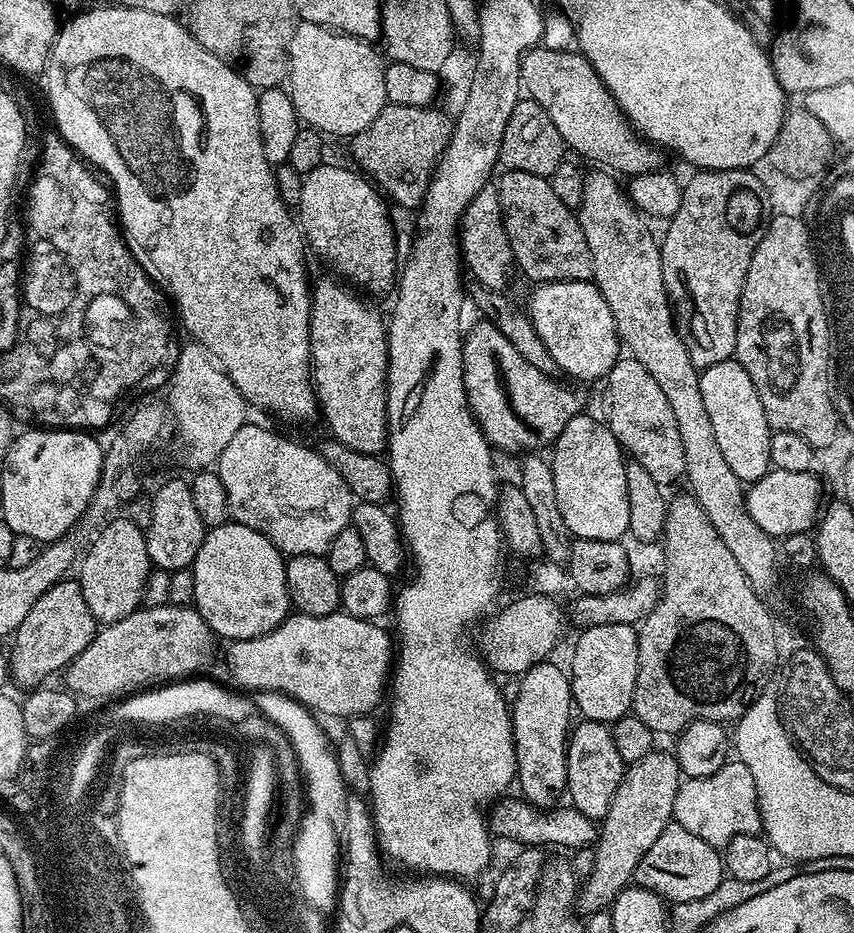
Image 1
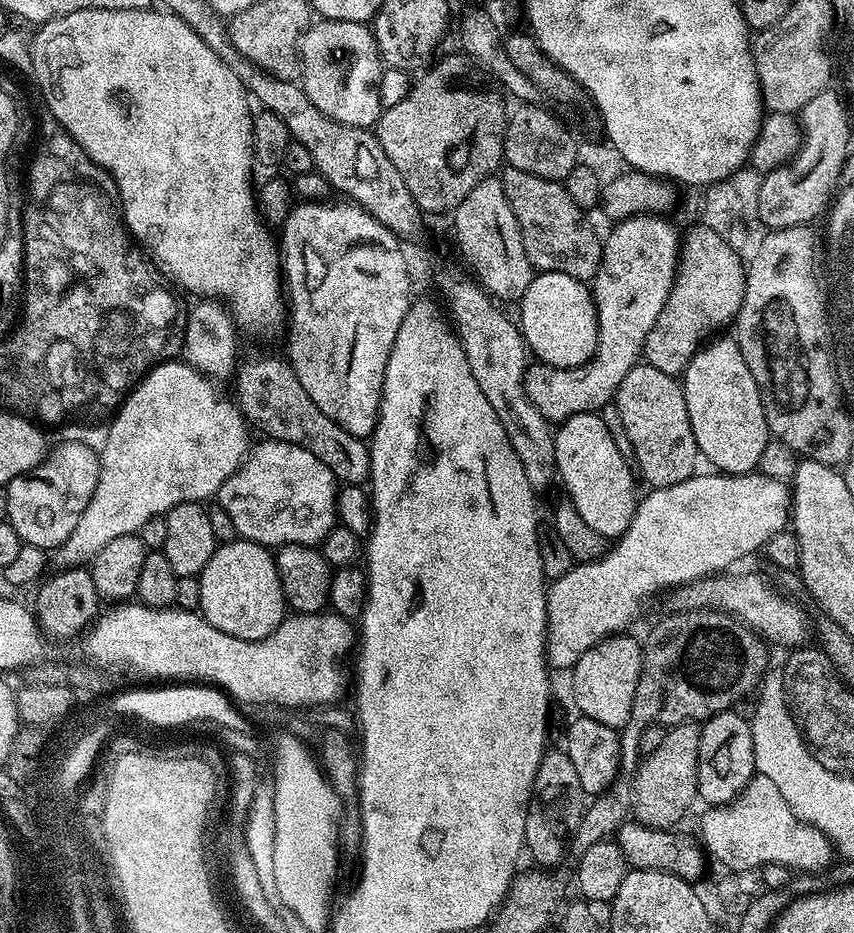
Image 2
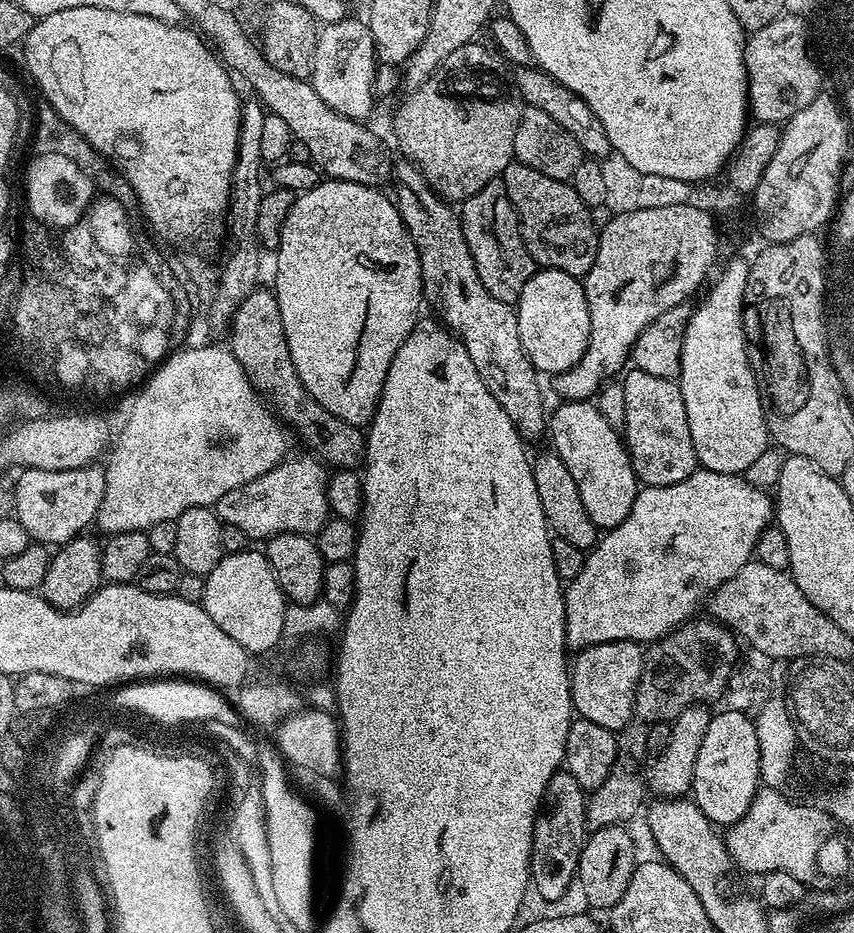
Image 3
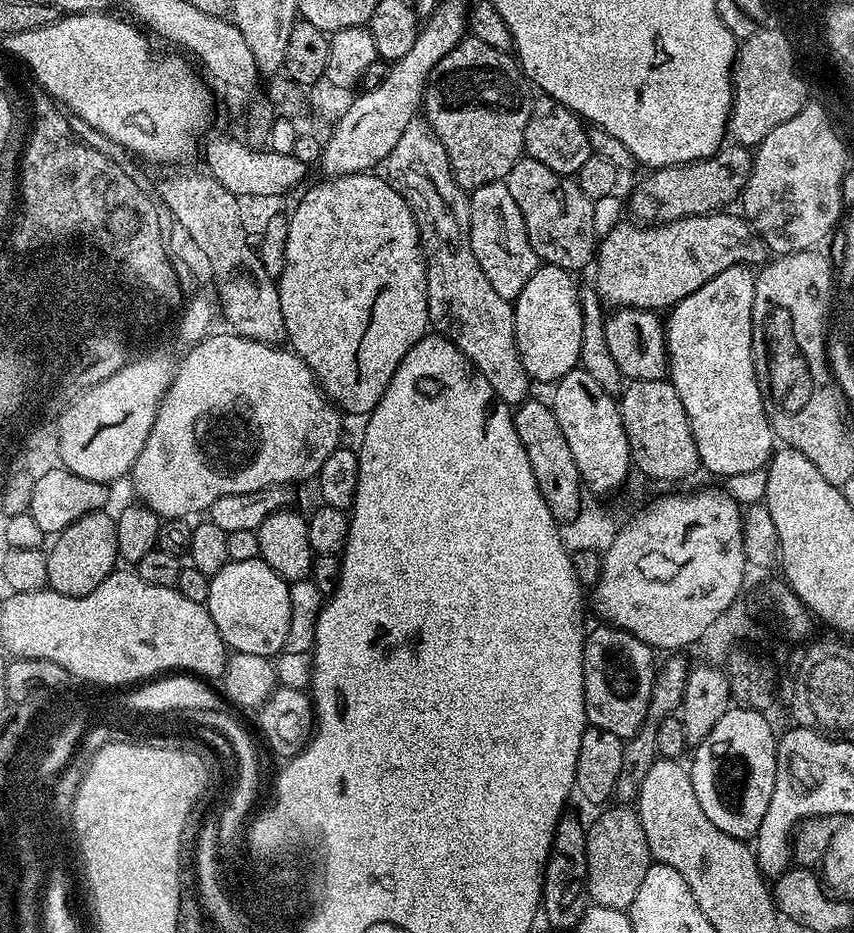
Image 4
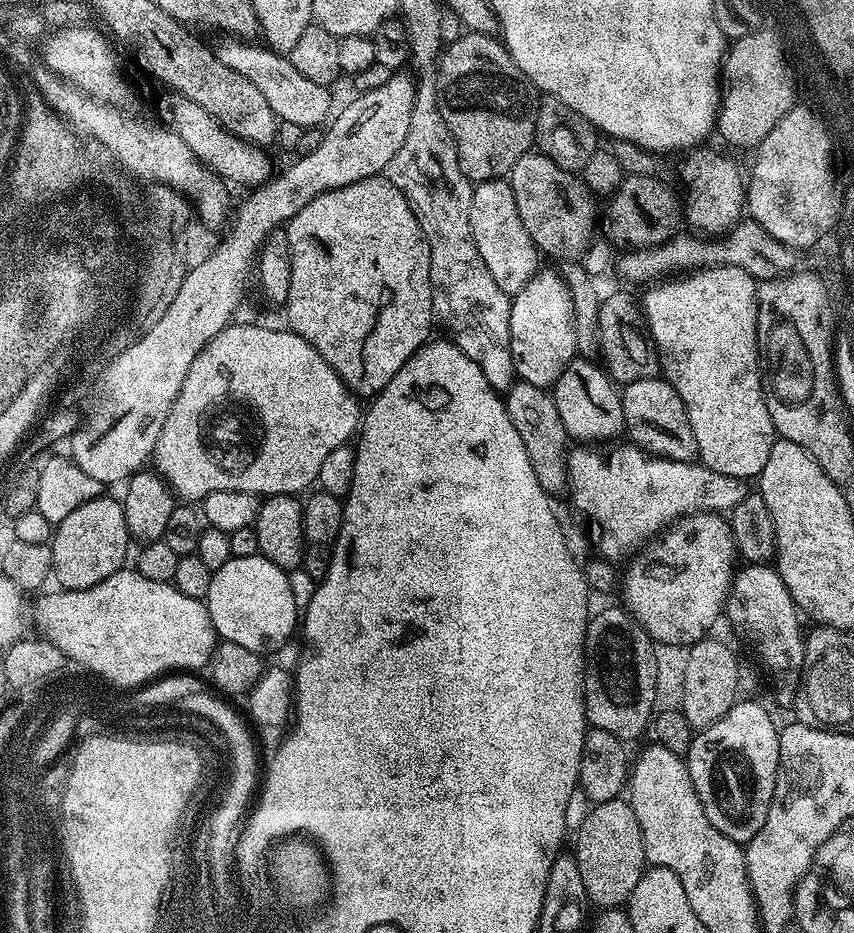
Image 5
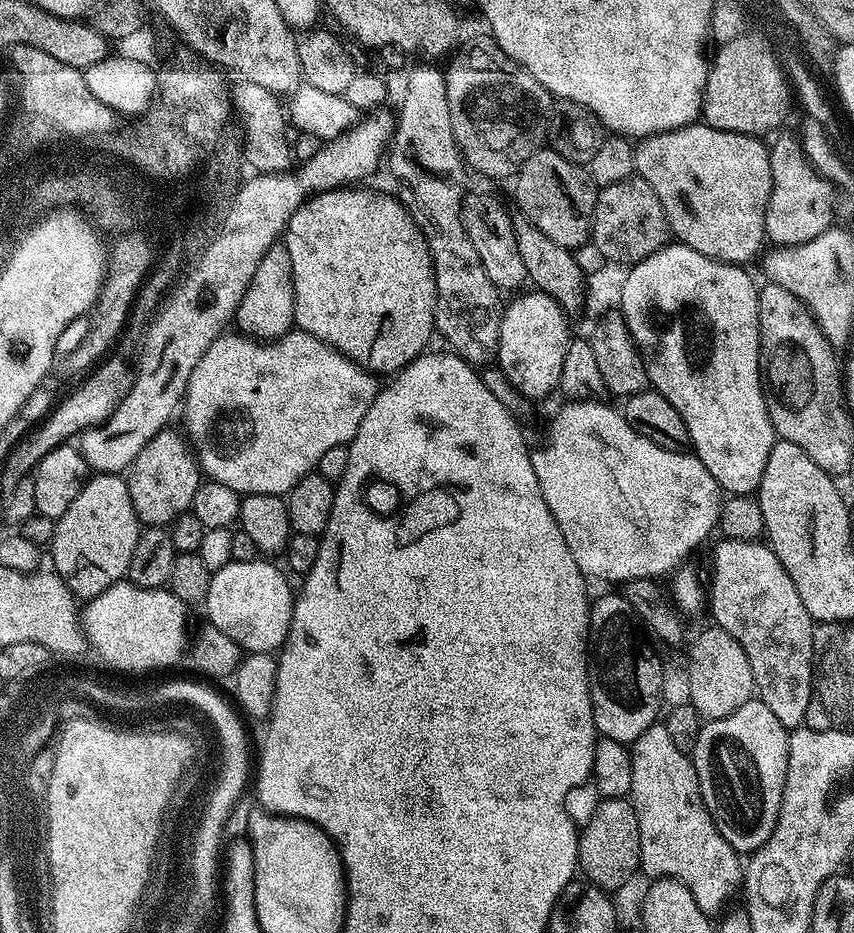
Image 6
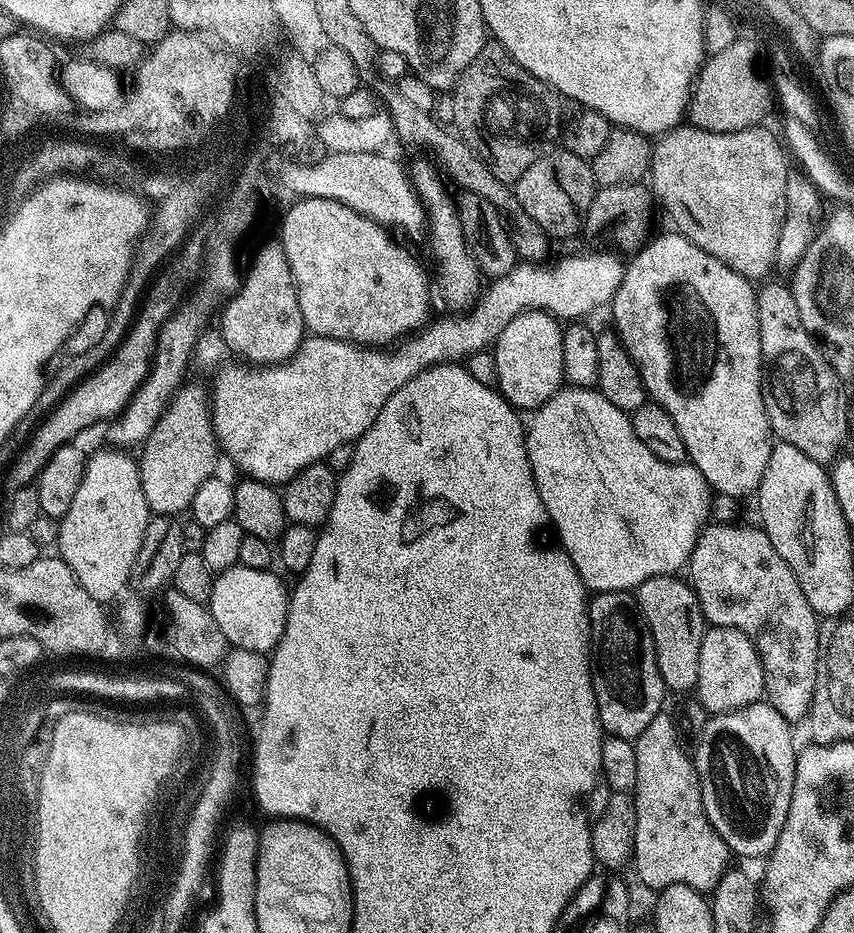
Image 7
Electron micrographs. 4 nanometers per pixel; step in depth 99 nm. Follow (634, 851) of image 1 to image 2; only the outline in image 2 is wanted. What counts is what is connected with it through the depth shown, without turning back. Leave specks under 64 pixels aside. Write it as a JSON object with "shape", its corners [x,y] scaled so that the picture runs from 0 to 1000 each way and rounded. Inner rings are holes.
{"shape":[[[807,774],[803,776],[794,776],[787,779],[783,779],[778,786],[775,791],[775,800],[770,800],[770,804],[766,804],[761,809],[753,811],[745,820],[742,826],[739,829],[740,833],[740,866],[738,862],[738,870],[745,874],[742,877],[746,884],[753,885],[755,887],[765,887],[767,890],[787,890],[793,886],[792,883],[806,869],[810,866],[810,861],[816,861],[817,850],[815,847],[815,826],[817,825],[817,800],[820,798],[820,780],[816,779],[814,775]]]}

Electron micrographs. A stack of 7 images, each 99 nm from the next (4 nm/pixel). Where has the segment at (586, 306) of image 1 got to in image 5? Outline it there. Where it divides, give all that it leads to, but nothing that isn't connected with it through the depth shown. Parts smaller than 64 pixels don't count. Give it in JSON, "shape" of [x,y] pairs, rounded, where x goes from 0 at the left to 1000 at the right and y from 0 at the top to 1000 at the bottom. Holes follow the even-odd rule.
{"shape":[[[629,290],[614,310],[598,318],[597,379],[608,406],[621,409],[621,414],[645,417],[677,378],[669,315],[655,293],[637,290]]]}

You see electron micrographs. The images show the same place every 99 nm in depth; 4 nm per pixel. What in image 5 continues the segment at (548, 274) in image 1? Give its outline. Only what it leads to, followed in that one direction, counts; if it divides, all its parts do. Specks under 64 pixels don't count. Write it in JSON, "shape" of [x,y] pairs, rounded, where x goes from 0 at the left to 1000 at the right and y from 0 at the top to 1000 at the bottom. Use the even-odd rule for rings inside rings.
{"shape":[[[624,161],[602,174],[597,196],[602,217],[607,217],[607,234],[611,234],[616,251],[628,260],[628,269],[638,275],[648,274],[652,281],[678,280],[700,249],[700,219],[683,192]]]}

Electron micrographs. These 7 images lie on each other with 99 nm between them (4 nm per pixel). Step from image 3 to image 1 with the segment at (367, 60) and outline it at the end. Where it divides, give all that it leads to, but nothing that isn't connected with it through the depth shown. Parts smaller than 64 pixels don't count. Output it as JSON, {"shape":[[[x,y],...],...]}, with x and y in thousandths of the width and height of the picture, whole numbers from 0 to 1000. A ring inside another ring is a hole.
{"shape":[[[348,25],[337,50],[335,90],[352,134],[385,147],[411,148],[443,126],[454,110],[450,87],[452,69],[446,57],[440,57],[431,47],[434,46],[430,42],[405,39],[376,26]]]}

